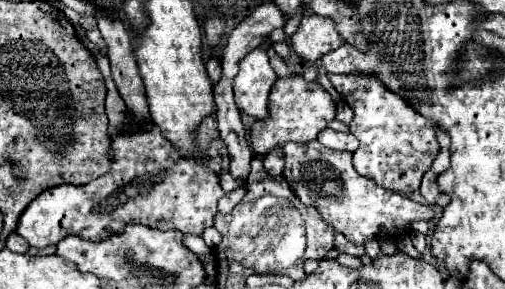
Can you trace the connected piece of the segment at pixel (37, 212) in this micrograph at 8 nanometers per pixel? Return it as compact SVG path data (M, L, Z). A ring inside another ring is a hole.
M205 117L197 127L191 155L179 155L177 147L173 147L155 125L151 129L121 131L121 135L111 141L117 159L105 175L81 187L59 185L47 189L25 209L17 233L31 247L57 245L67 235L101 241L109 235L121 233L129 223L143 223L161 231L177 229L201 235L205 227L213 225L217 201L225 195L219 185L219 175L205 165L205 151L215 139L219 139L219 131L213 117Z

